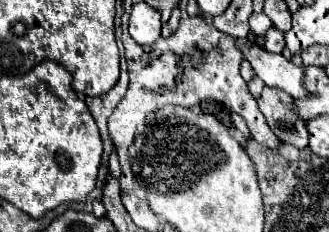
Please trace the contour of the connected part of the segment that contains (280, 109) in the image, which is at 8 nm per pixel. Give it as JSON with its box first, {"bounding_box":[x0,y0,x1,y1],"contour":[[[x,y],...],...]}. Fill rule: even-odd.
{"bounding_box":[258,87,308,149],"contour":[[[264,87],[258,99],[258,107],[282,143],[296,145],[298,149],[308,145],[306,121],[302,121],[294,111],[294,99],[288,93],[274,87]]]}

